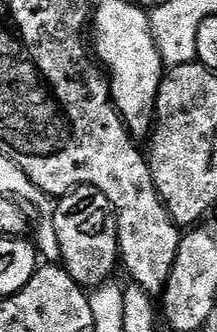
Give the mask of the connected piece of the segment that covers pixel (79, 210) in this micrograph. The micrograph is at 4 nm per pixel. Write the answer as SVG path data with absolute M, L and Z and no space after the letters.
M76 186L69 194L62 195L53 211L59 256L64 270L73 276L78 286L98 288L108 281L115 266L120 265L119 222L105 192L92 186Z

